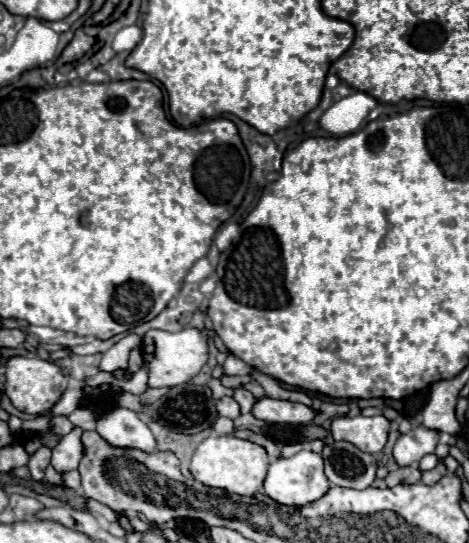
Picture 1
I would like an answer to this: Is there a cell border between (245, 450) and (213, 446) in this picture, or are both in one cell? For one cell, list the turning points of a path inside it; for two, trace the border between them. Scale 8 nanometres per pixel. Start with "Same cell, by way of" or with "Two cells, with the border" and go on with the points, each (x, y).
Same cell, by way of (226, 454)

